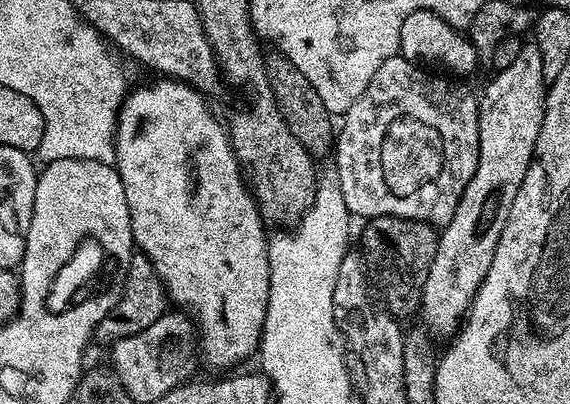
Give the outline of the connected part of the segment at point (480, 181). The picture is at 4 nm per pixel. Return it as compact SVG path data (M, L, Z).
M526 42L519 49L515 61L494 76L486 85L485 92L480 92L477 104L479 165L475 169L475 177L467 181L467 189L463 189L463 197L459 197L455 217L440 228L435 261L431 261L431 273L427 273L427 285L421 294L420 322L433 337L456 335L469 314L475 293L479 285L483 285L487 269L491 269L495 245L499 245L515 193L519 193L519 185L523 185L523 177L527 177L539 129L543 125L547 81L543 77L543 57L539 57L537 44Z

